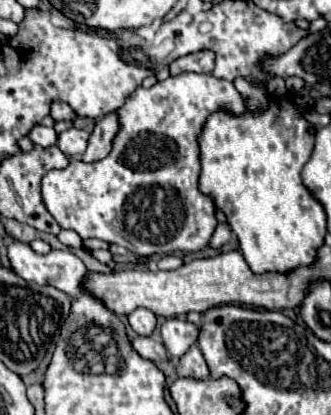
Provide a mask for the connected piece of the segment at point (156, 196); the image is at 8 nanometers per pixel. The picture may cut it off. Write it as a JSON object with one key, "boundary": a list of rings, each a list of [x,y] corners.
{"boundary":[[[183,72],[179,76],[169,76],[151,88],[139,86],[121,108],[115,110],[119,116],[119,132],[113,140],[113,150],[101,162],[85,164],[81,160],[71,160],[63,170],[51,170],[43,176],[43,202],[61,228],[75,230],[83,240],[99,238],[105,242],[115,242],[125,246],[129,252],[139,256],[203,250],[217,226],[215,202],[211,196],[199,190],[199,134],[207,118],[217,112],[227,110],[235,116],[243,116],[245,102],[235,90],[233,82],[219,80],[213,74]]]}

